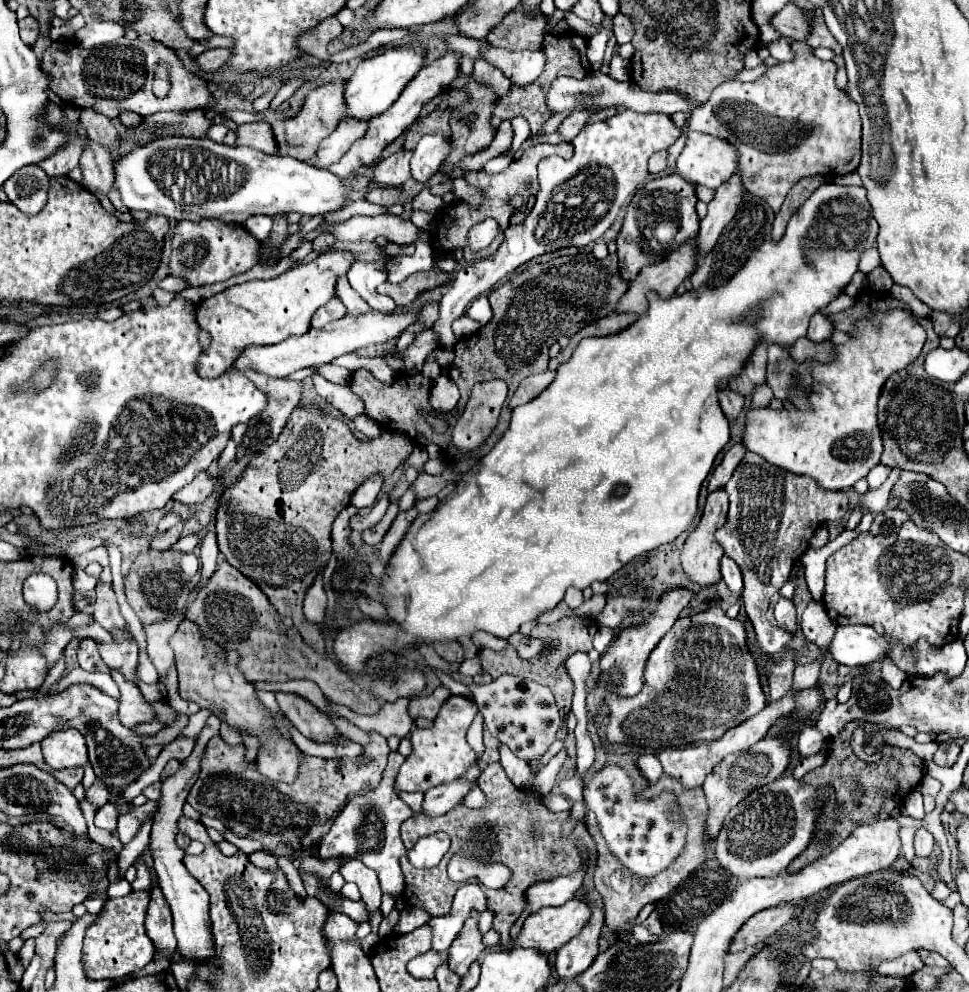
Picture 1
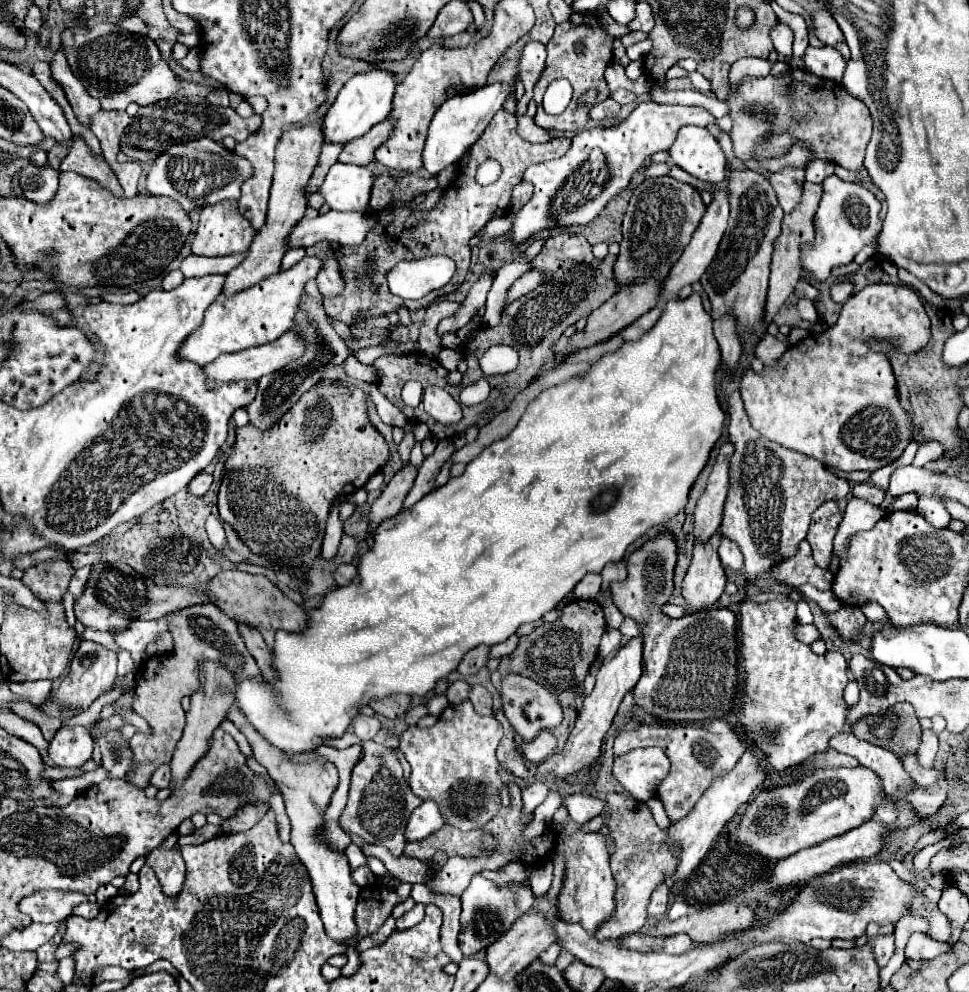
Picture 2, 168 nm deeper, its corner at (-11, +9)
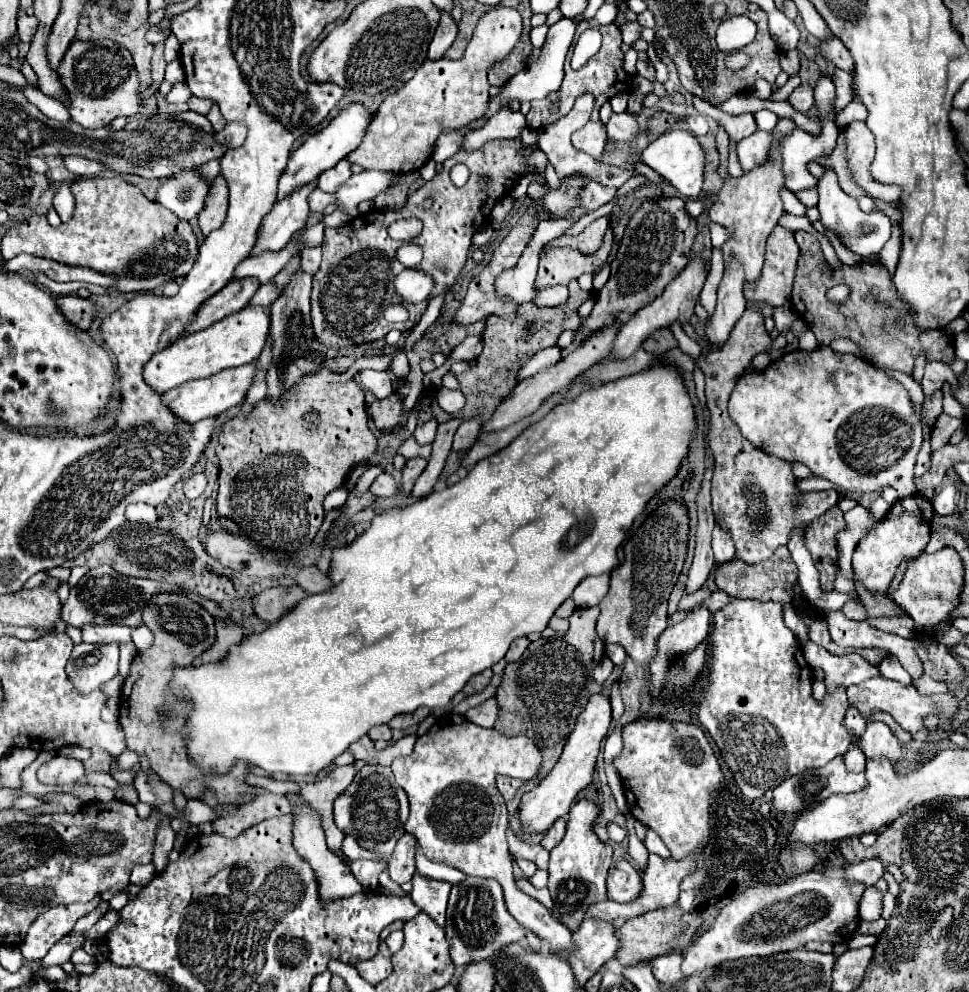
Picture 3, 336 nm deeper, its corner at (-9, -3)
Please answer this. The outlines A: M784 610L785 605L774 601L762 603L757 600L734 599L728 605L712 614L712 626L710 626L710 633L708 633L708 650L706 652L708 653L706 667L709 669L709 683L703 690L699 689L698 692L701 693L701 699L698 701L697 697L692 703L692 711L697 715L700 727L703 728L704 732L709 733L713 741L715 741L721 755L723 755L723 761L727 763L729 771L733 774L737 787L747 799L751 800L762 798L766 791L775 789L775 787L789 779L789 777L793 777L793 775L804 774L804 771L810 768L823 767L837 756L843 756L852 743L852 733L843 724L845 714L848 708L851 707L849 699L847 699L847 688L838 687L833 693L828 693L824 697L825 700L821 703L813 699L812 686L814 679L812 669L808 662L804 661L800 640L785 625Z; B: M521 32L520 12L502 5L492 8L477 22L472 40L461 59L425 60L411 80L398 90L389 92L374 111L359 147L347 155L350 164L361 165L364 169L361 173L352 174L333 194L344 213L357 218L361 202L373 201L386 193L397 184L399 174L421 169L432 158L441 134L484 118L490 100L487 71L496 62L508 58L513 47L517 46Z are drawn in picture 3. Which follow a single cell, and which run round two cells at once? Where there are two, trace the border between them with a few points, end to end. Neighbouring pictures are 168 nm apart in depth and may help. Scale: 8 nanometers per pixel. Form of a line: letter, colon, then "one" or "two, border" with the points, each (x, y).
A: one
B: two, border (364, 169), (377, 168), (398, 174)

